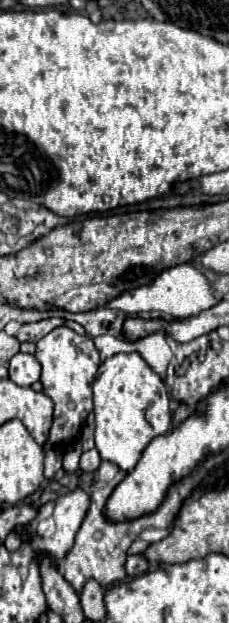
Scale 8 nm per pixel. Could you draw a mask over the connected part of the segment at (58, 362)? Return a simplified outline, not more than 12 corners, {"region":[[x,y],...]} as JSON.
{"region":[[58,326],[38,340],[54,402],[44,448],[72,446],[92,412],[100,366],[88,336]]}

